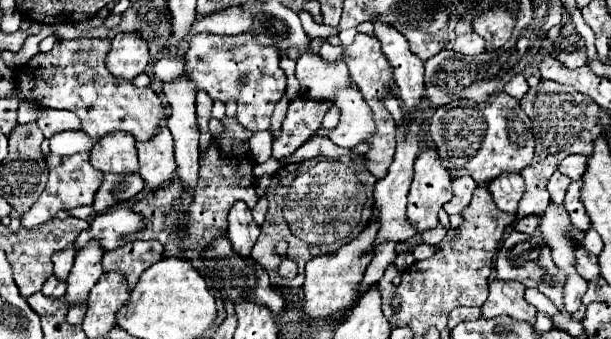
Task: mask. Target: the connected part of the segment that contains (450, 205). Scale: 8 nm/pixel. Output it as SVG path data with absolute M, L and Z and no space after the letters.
M469 176L455 178L455 180L453 180L453 198L443 206L443 210L445 210L447 214L457 214L457 212L461 212L461 210L469 204L469 200L471 200L475 188L477 188L477 184L475 184L473 178L469 178Z

